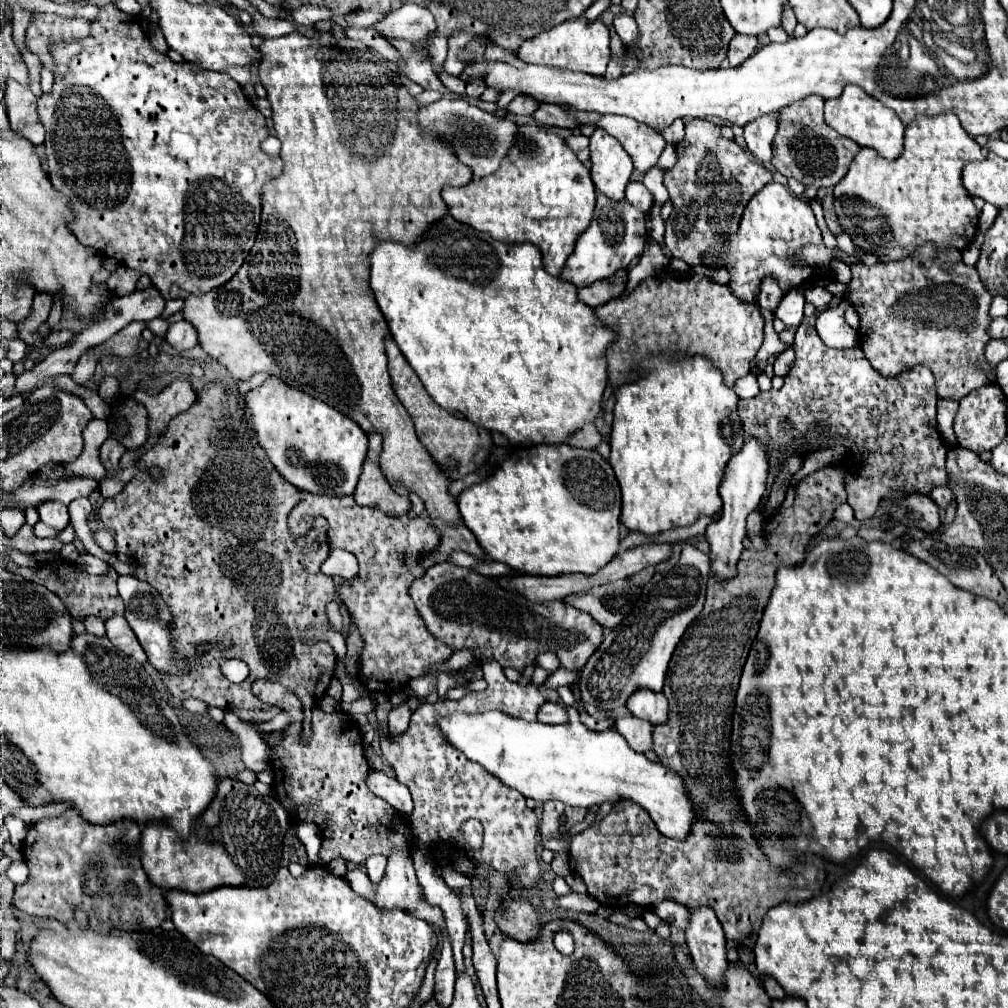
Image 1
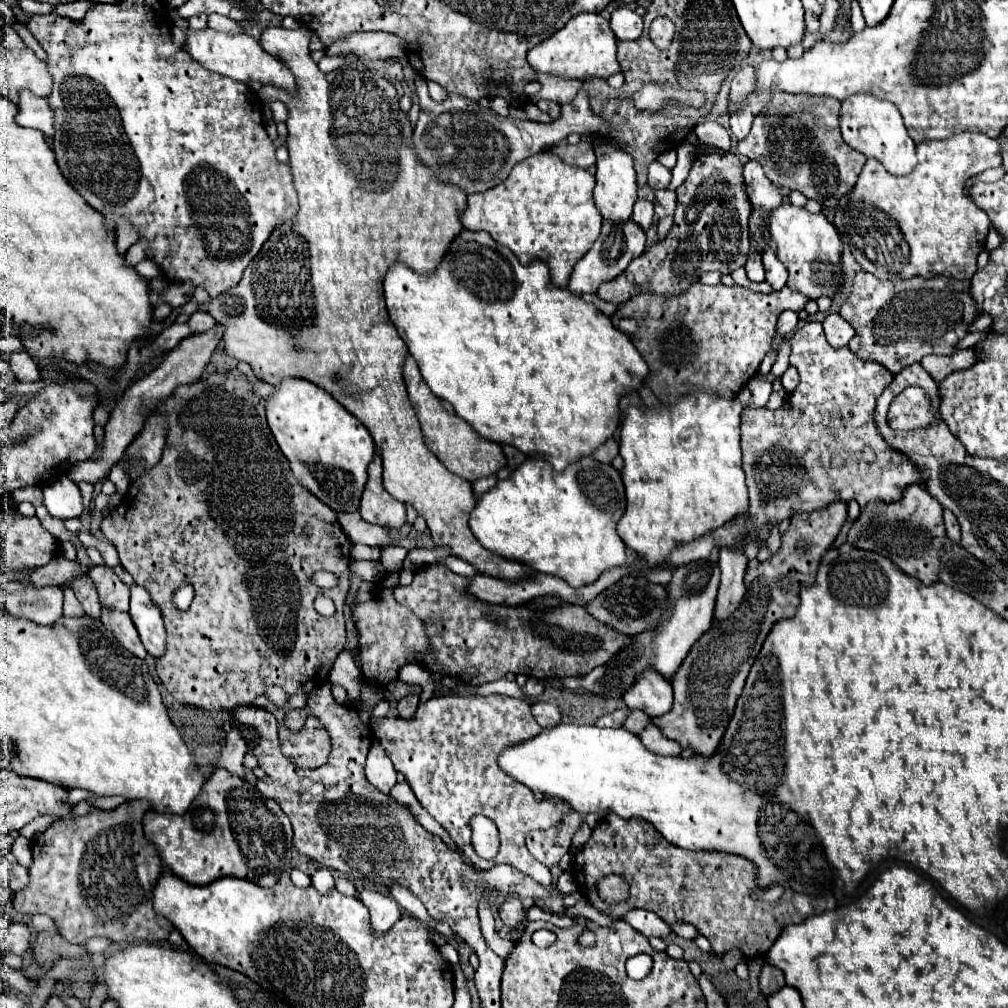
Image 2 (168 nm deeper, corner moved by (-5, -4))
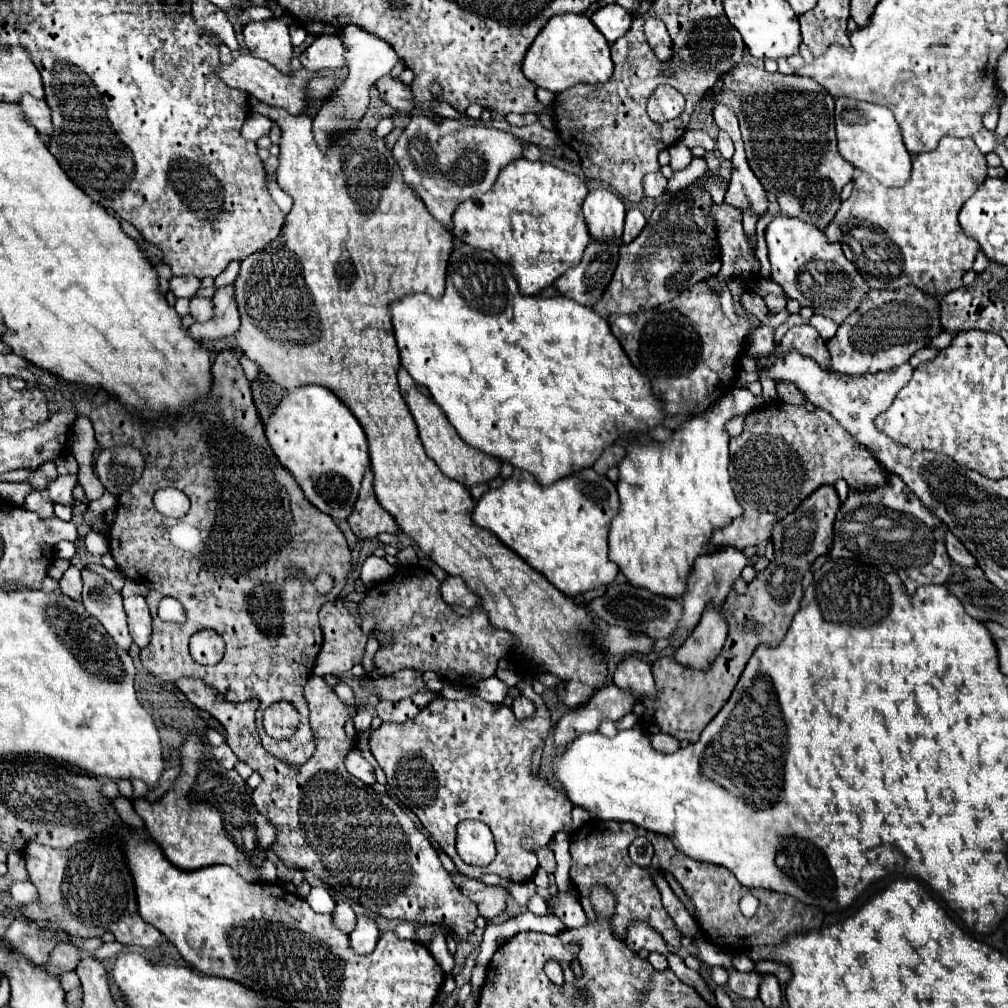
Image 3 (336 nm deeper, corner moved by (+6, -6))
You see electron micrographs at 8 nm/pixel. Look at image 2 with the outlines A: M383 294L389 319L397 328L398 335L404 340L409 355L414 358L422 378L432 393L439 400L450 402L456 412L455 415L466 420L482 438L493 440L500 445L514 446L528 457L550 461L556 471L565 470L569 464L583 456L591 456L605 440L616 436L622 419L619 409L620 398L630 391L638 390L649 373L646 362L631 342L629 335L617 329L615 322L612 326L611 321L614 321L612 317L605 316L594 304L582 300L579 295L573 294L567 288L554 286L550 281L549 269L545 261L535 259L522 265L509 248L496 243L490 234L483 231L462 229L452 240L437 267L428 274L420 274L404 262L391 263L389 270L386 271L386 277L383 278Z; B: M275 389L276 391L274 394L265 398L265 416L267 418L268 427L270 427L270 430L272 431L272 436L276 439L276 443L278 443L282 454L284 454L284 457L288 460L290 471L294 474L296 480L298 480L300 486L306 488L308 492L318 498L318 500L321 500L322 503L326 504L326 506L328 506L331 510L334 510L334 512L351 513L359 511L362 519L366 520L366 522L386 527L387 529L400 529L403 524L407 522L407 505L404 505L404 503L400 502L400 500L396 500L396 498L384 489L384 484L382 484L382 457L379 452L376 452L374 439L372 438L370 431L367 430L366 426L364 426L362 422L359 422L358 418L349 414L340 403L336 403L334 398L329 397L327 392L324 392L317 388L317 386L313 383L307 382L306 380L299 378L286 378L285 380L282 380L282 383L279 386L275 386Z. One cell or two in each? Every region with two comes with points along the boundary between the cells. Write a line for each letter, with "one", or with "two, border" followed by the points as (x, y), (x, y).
A: one
B: two, border (376, 452), (366, 470), (367, 478), (359, 499), (359, 510)

